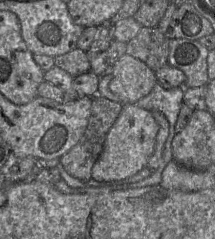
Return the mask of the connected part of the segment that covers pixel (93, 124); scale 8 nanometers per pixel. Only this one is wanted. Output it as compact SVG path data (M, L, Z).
M99 95L91 97L91 111L80 140L60 158L60 164L82 181L92 178L91 170L101 154L106 135L119 116L123 104Z

